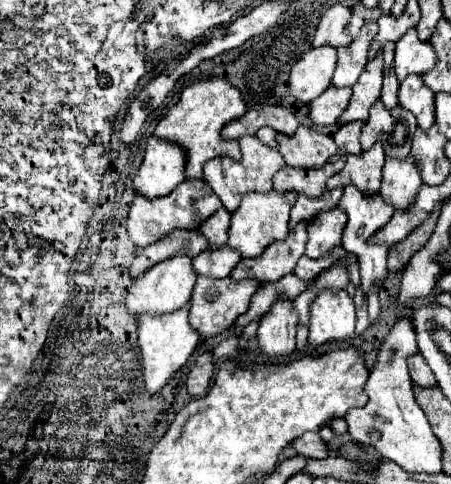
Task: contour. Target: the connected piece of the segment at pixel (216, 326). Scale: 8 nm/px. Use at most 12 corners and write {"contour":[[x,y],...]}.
{"contour":[[198,278],[188,312],[202,340],[246,312],[256,280]]}

